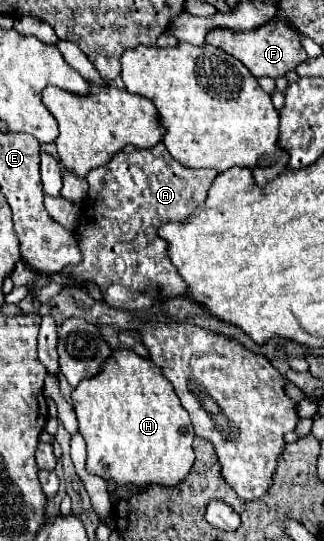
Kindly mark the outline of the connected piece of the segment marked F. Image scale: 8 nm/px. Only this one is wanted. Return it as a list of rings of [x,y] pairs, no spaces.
[[[274,17],[268,25],[262,25],[260,29],[252,29],[252,31],[226,31],[226,29],[214,29],[212,33],[208,33],[206,43],[230,53],[232,57],[236,57],[238,61],[242,61],[256,79],[260,77],[284,77],[288,71],[294,71],[300,63],[304,63],[308,59],[302,43],[300,43],[300,35],[290,27],[290,23],[282,17]]]

